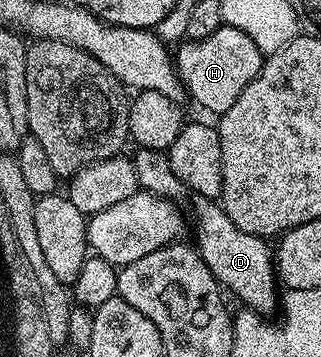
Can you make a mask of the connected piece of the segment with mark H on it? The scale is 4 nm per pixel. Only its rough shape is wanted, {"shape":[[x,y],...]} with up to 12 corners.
{"shape":[[221,26],[184,42],[173,62],[190,102],[222,113],[265,58]]}

